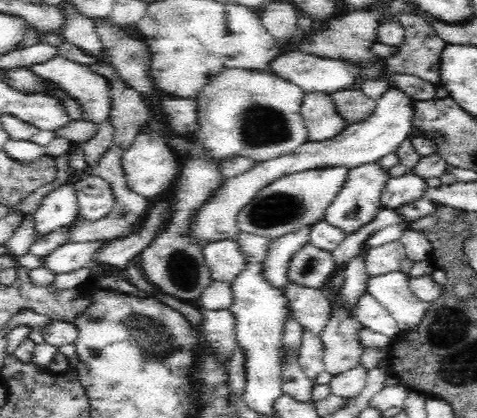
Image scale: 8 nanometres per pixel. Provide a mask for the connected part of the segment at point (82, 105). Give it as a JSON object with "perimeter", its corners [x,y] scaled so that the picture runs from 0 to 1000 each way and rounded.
{"perimeter":[[[113,134],[92,151],[65,156],[57,165],[67,179],[94,189],[101,199],[109,199],[113,208],[122,208],[126,218],[134,218],[143,232],[149,232],[170,266],[170,285],[193,299],[214,299],[229,289],[229,270],[233,266],[233,222],[222,189],[197,179],[178,153],[161,146],[138,141],[126,134]]]}

